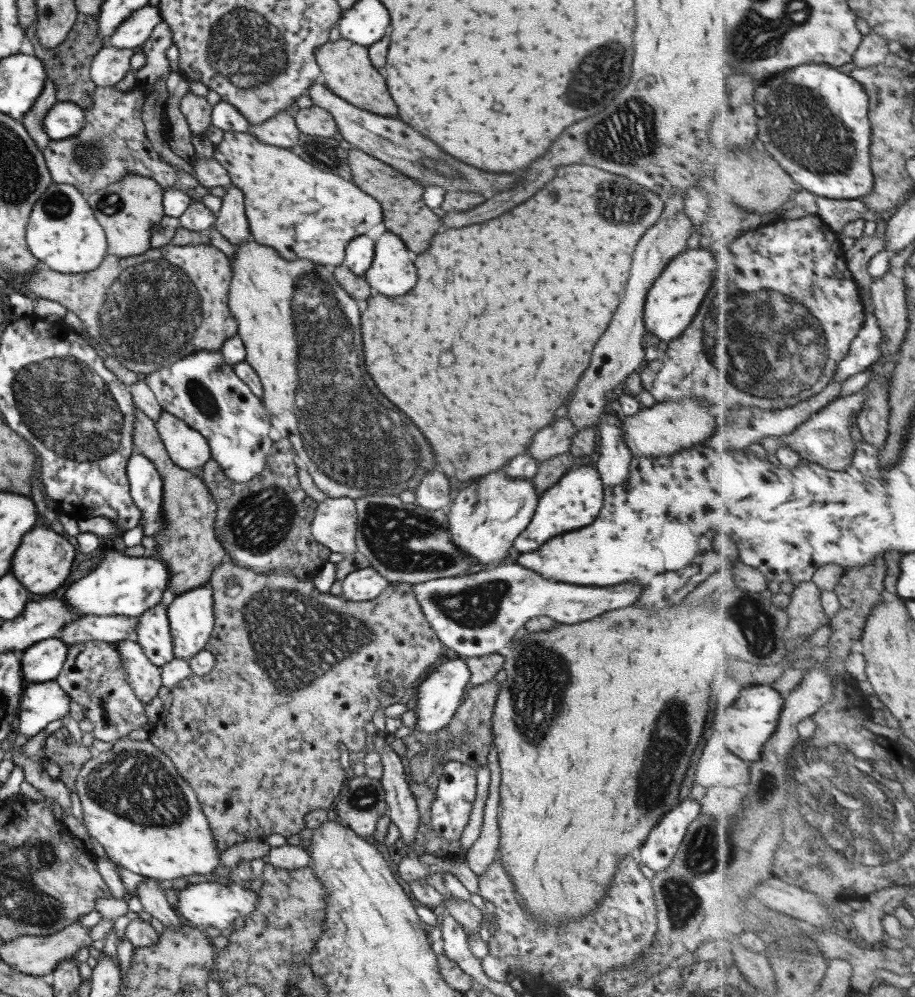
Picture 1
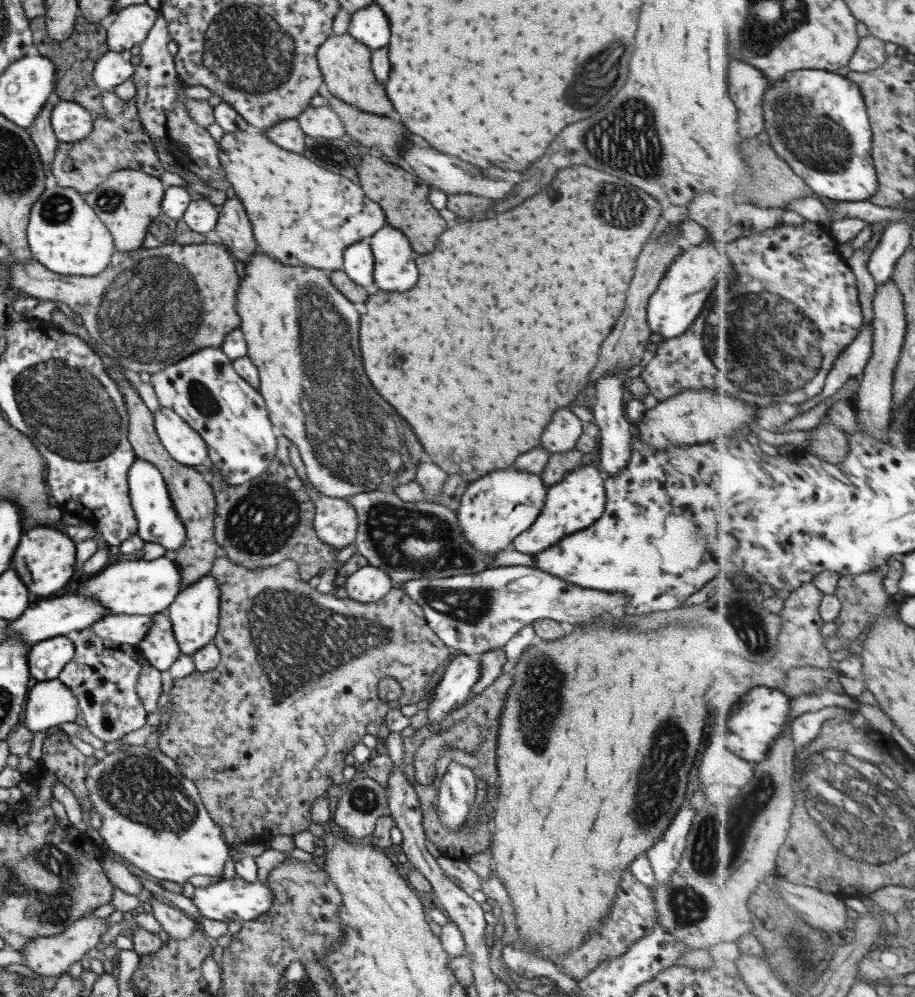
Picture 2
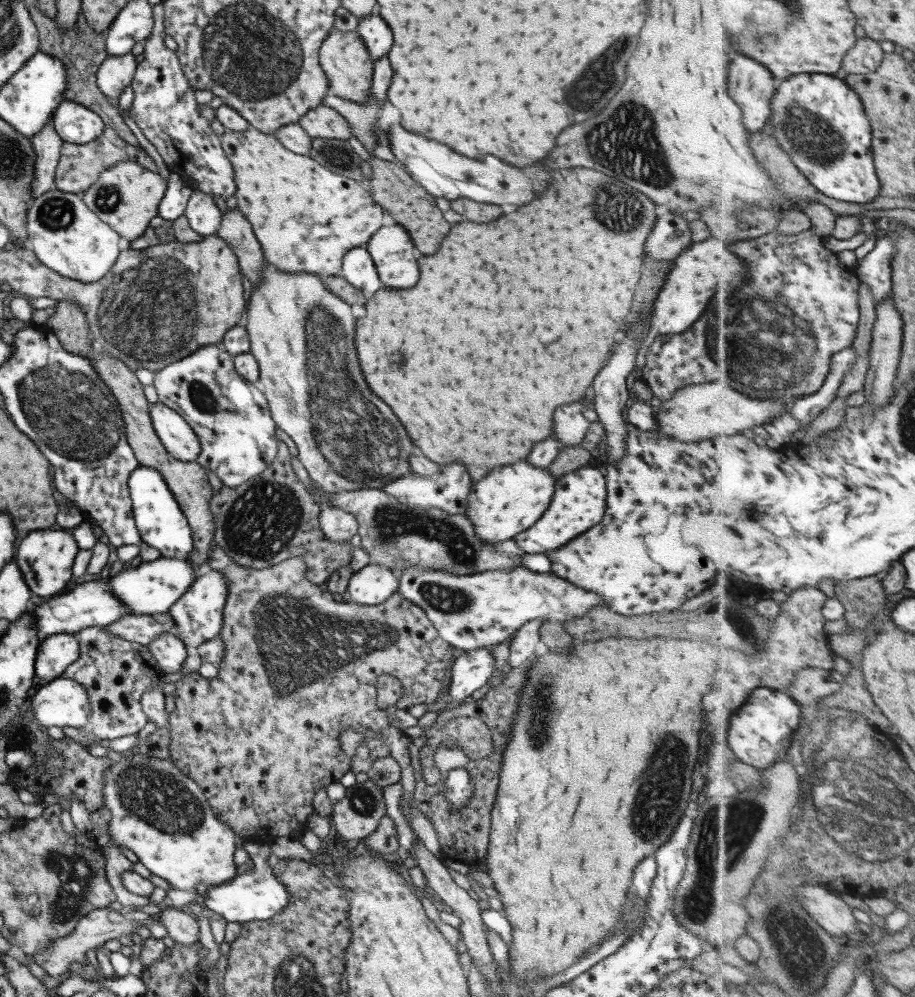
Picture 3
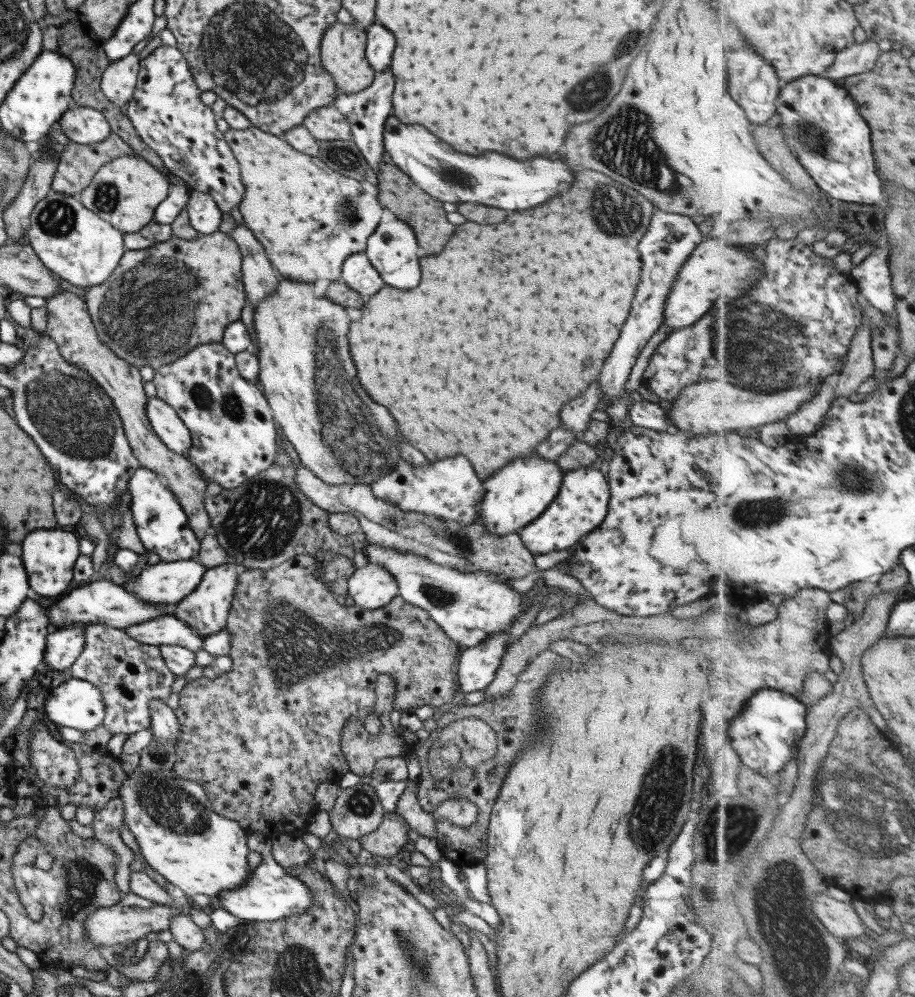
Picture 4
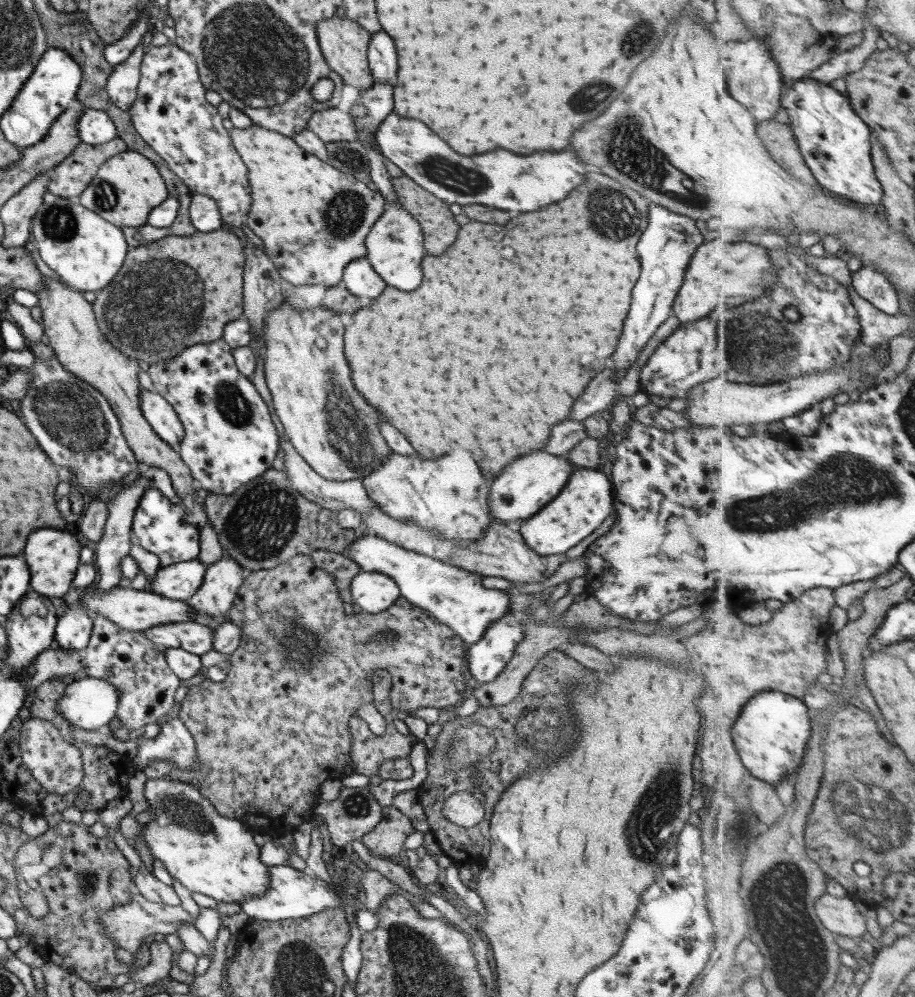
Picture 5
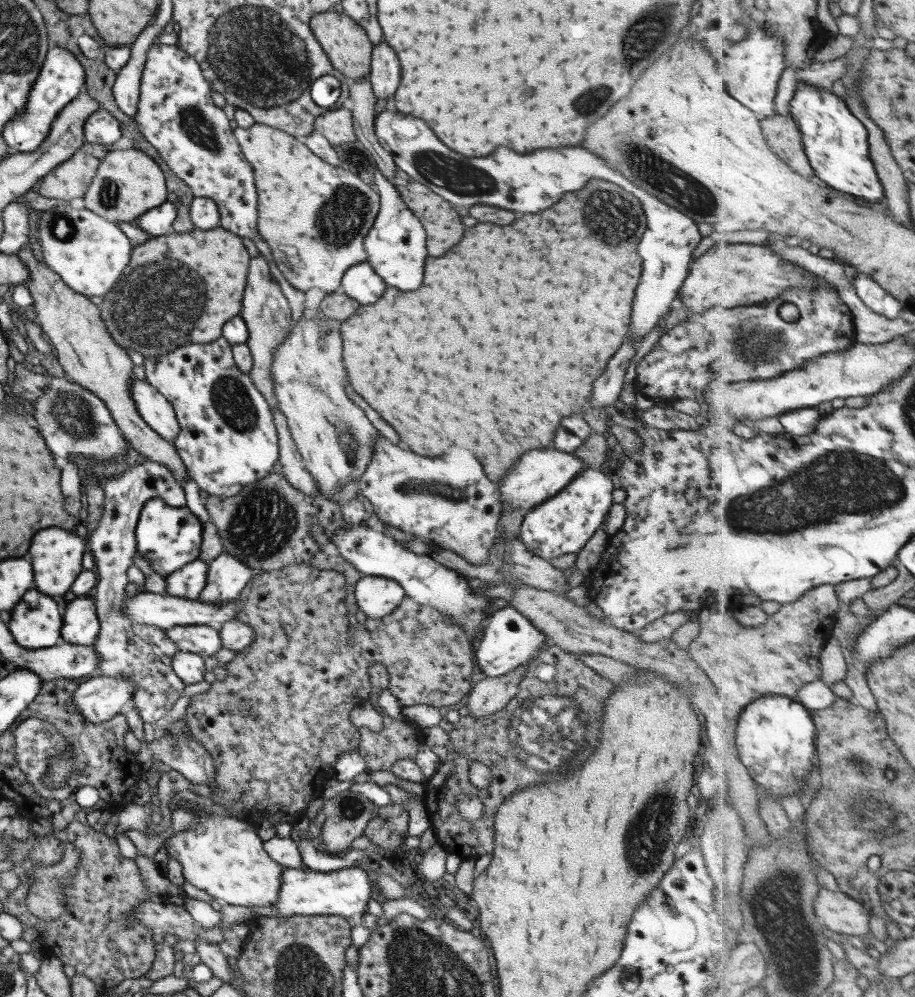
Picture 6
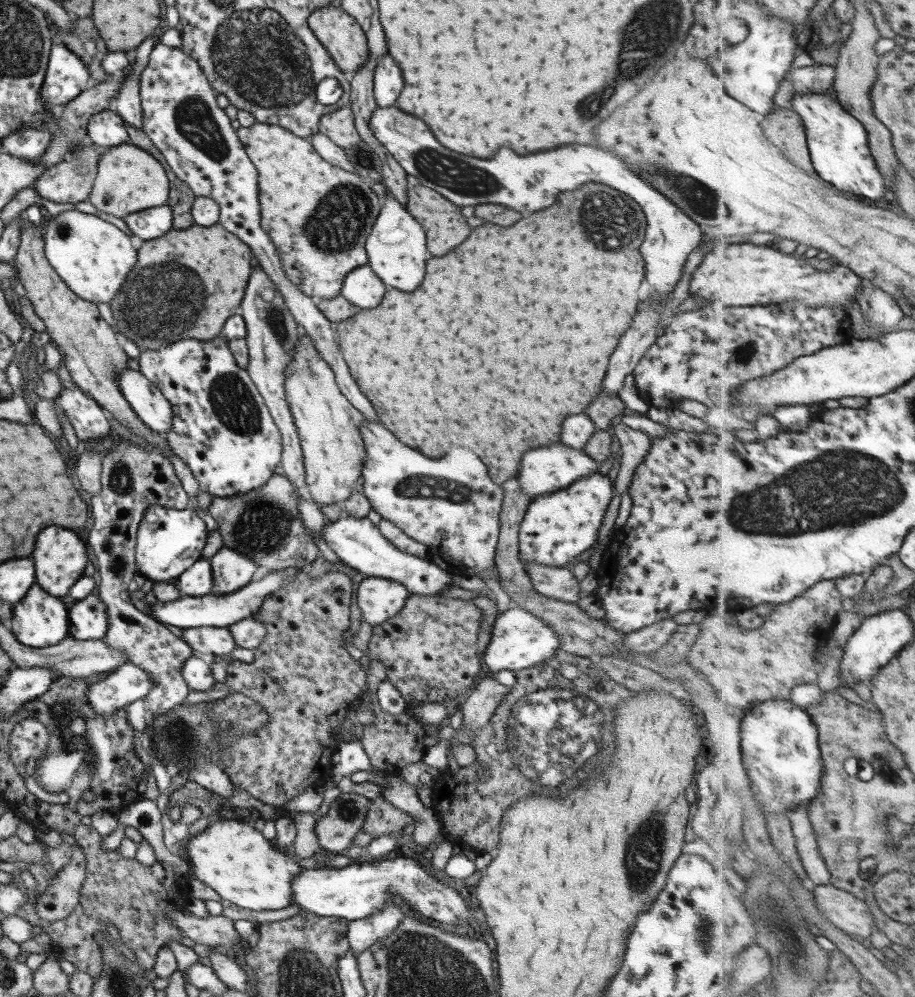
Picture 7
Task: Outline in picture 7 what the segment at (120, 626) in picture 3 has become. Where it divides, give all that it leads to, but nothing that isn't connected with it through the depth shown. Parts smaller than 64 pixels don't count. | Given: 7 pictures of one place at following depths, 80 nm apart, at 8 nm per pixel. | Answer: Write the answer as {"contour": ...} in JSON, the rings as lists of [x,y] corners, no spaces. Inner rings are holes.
{"contour":[[[203,626],[183,629],[183,641],[189,644],[191,650],[202,654],[225,655],[236,647],[231,632],[227,627]]]}

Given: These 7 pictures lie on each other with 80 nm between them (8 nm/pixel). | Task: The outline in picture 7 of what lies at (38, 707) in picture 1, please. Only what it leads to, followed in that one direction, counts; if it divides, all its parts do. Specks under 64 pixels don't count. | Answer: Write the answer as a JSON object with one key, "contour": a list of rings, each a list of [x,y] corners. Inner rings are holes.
{"contour":[[[124,663],[104,679],[90,684],[86,697],[96,714],[112,714],[136,700],[144,700],[154,683],[139,666]]]}

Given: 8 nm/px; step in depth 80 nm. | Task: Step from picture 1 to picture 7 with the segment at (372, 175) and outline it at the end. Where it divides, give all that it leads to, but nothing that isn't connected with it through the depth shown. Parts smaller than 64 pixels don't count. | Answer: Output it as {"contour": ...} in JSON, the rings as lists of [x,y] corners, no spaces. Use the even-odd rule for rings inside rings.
{"contour":[[[412,185],[406,189],[406,198],[408,201],[408,210],[425,230],[428,238],[428,250],[430,250],[434,256],[442,256],[444,252],[452,250],[454,246],[462,244],[462,242],[468,238],[470,226],[466,224],[466,218],[462,216],[462,208],[450,202],[445,196],[438,194],[438,192],[427,186]]]}

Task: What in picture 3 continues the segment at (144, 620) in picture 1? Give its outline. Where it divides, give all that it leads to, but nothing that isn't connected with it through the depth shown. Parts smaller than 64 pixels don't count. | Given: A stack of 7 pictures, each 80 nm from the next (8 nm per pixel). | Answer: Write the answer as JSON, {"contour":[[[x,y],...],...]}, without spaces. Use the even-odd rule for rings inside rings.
{"contour":[[[162,633],[147,644],[156,664],[166,673],[178,672],[187,657],[187,647],[176,635]]]}

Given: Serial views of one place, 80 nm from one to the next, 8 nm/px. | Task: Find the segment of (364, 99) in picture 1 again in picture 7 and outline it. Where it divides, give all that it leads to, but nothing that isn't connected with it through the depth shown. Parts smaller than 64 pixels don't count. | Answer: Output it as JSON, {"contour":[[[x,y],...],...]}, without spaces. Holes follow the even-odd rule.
{"contour":[[[328,5],[315,10],[309,15],[308,24],[316,38],[326,47],[338,69],[347,76],[358,73],[360,67],[369,59],[369,46],[365,32],[359,22],[342,9]]]}

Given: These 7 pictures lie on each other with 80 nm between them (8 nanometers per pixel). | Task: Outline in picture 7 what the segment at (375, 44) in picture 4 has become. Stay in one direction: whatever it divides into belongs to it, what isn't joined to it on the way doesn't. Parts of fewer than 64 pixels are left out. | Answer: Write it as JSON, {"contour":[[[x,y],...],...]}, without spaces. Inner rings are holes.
{"contour":[[[386,52],[384,58],[378,60],[373,74],[373,95],[377,105],[382,108],[392,107],[402,92],[402,86],[402,72],[392,56]]]}

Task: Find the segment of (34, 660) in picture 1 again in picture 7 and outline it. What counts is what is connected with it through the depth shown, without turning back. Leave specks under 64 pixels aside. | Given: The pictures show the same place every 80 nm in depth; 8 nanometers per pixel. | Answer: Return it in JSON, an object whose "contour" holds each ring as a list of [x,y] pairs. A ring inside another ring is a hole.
{"contour":[[[88,595],[79,601],[69,601],[69,632],[76,639],[105,638],[107,614],[98,595]]]}

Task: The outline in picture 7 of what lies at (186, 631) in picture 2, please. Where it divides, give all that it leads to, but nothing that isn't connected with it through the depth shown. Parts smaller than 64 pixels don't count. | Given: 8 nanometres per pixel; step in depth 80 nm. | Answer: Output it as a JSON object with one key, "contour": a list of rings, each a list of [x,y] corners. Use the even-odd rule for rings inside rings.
{"contour":[[[224,546],[209,560],[214,584],[209,590],[211,594],[230,594],[234,590],[240,590],[252,582],[252,576],[258,567],[254,561]]]}

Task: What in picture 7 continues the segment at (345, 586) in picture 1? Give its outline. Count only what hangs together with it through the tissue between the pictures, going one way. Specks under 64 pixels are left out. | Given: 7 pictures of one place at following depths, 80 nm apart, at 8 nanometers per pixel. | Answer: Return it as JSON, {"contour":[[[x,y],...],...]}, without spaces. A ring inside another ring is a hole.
{"contour":[[[365,576],[360,581],[356,600],[362,618],[372,627],[377,627],[397,615],[411,595],[401,582]]]}

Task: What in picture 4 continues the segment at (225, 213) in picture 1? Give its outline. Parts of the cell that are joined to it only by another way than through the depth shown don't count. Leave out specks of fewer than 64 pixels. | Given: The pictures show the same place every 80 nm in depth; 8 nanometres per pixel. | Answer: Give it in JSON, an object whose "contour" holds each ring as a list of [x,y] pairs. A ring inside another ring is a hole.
{"contour":[[[245,223],[236,224],[236,227],[229,235],[236,241],[239,246],[242,262],[241,273],[243,278],[243,285],[245,288],[246,296],[253,304],[254,309],[257,304],[266,298],[269,294],[272,294],[276,290],[279,283],[279,275],[274,270],[272,263],[268,260],[267,254],[264,248],[258,244],[258,239],[254,236],[254,233],[245,225]]]}

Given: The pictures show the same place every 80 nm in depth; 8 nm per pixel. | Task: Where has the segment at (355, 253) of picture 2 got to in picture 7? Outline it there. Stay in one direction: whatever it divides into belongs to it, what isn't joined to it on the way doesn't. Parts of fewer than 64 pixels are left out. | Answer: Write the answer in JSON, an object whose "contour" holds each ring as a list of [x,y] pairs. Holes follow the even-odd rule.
{"contour":[[[368,265],[351,270],[343,280],[341,295],[360,308],[376,308],[384,296],[384,283]]]}

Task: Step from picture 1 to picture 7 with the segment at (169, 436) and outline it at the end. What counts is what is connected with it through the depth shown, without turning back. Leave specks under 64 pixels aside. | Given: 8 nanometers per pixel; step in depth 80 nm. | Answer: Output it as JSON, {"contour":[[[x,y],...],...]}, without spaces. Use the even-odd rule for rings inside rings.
{"contour":[[[130,368],[117,372],[117,383],[142,424],[164,437],[172,428],[173,406],[161,390]]]}

